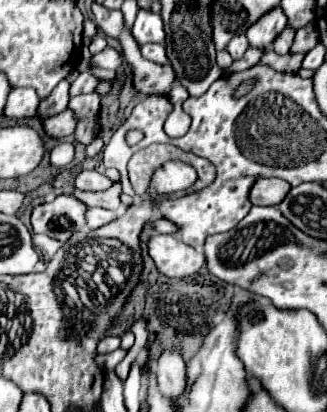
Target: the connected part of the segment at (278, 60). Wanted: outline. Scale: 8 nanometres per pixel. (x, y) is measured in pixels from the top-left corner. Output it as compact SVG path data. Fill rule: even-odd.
M268 48L268 52L262 56L262 64L270 64L274 70L278 72L298 72L298 68L302 66L304 56L302 54L286 54L286 56L278 56L272 48Z

